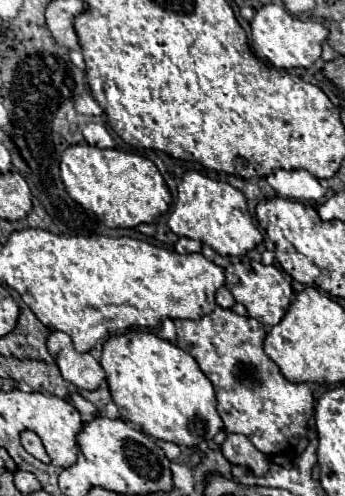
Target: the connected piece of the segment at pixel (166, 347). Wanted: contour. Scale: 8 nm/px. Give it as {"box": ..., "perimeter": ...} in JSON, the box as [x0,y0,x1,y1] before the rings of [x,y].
{"box":[100,330,222,446],"perimeter":[[[130,330],[106,340],[100,364],[106,370],[110,394],[120,416],[140,426],[146,434],[178,446],[198,446],[222,430],[222,418],[216,412],[216,394],[210,380],[198,368],[196,360],[176,344],[152,332]]]}

